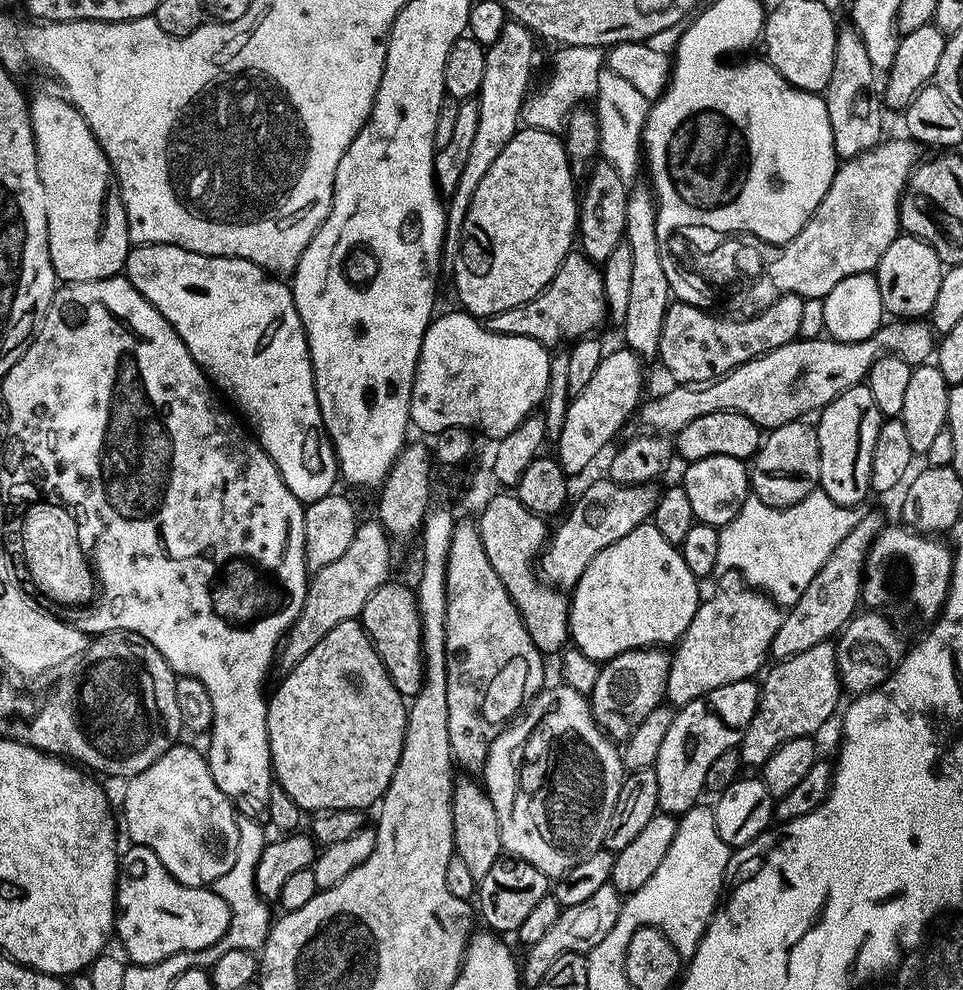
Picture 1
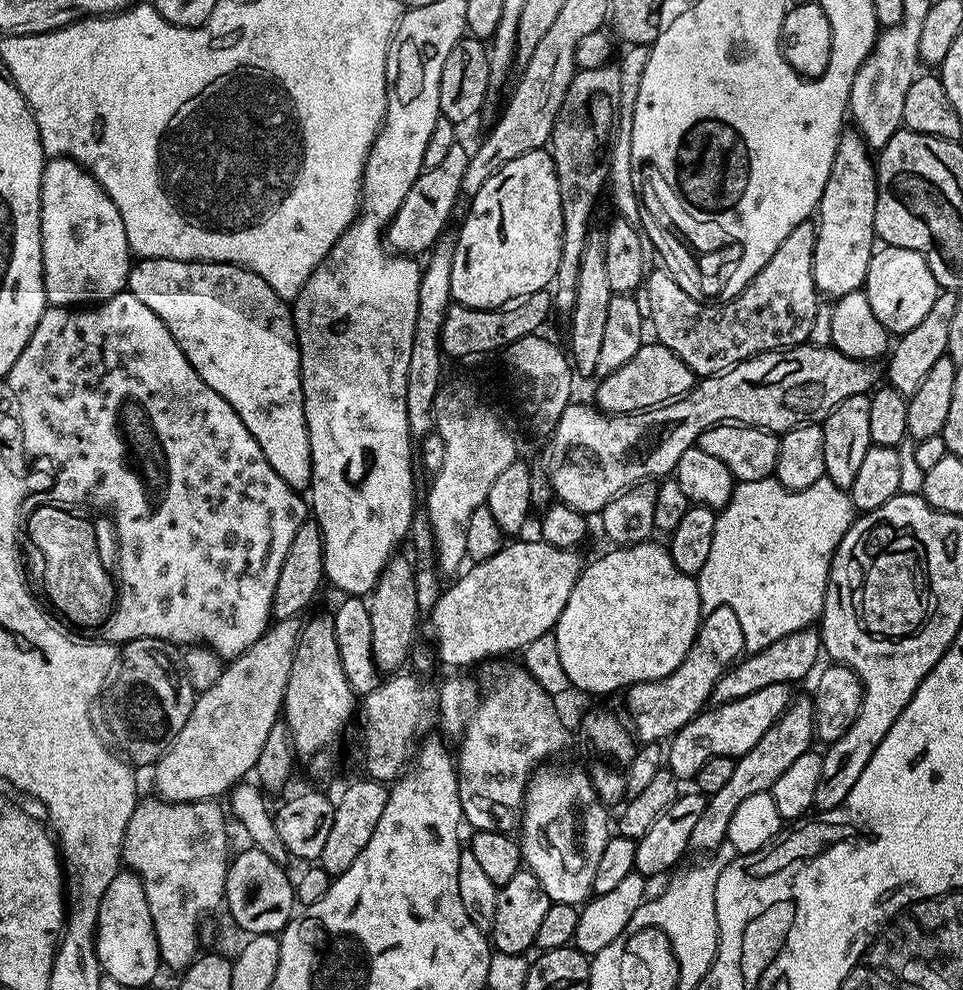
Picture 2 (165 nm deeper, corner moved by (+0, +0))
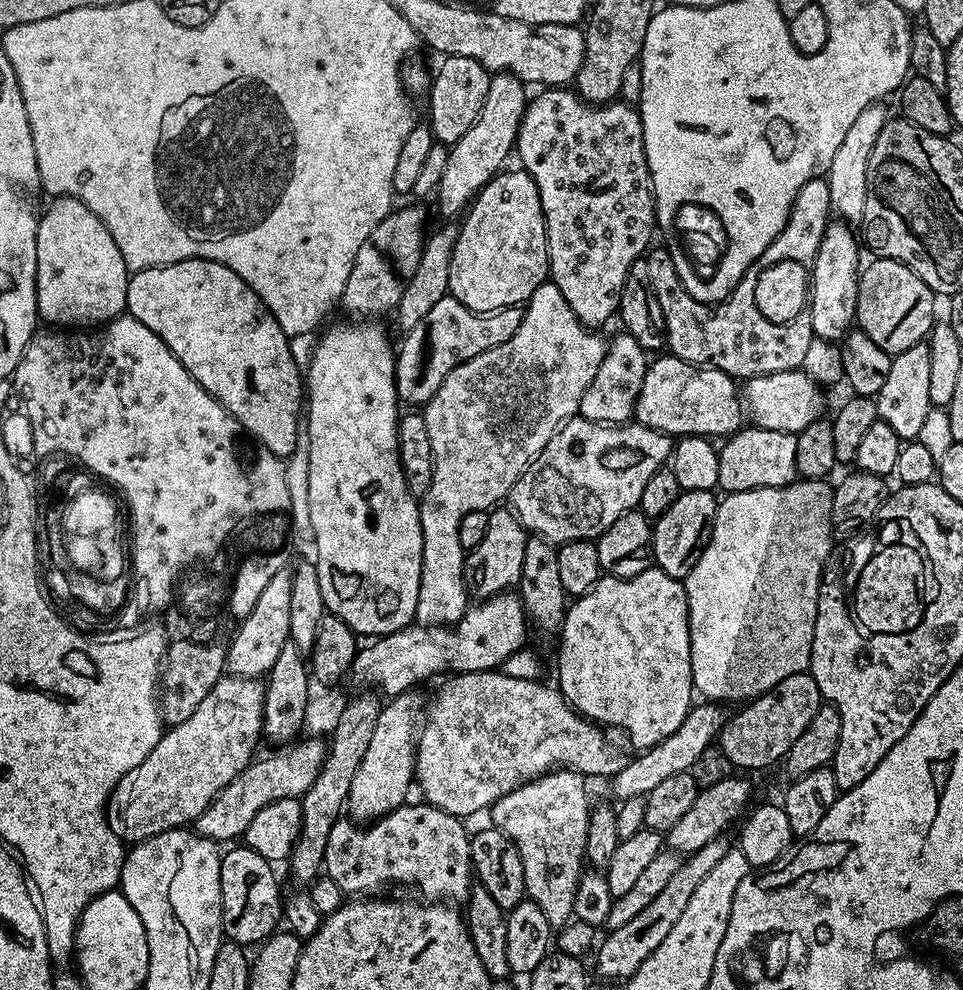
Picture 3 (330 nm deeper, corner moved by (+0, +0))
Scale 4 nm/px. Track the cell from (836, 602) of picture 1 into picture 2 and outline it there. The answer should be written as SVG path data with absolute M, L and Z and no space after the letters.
M812 626L801 628L799 632L790 634L786 638L778 638L778 642L770 642L770 646L737 660L718 678L718 682L712 688L711 703L725 704L731 700L746 698L746 694L754 694L754 690L763 690L765 686L795 685L795 680L813 675L812 667L815 666L816 659L821 659L821 656L822 645L819 631Z

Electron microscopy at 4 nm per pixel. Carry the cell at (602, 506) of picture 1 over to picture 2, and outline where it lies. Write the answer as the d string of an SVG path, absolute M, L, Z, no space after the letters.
M516 538L505 543L490 558L475 561L469 572L461 571L453 579L457 580L441 591L430 613L432 644L436 647L437 658L452 668L464 668L490 656L504 658L507 652L523 653L536 638L553 631L582 571L578 553L570 548L555 548L539 538L528 541Z

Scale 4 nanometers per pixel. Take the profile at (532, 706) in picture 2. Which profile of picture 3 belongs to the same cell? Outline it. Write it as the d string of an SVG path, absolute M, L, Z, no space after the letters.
M553 770L531 784L510 790L490 809L491 827L505 832L514 846L518 846L527 899L538 905L556 930L573 919L574 898L586 864L584 847L590 803L584 784L587 784L585 777L578 772Z

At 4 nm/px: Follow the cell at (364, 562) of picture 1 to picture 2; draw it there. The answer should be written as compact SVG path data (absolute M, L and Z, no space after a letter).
M276 620L262 634L262 638L258 638L258 642L254 642L254 646L250 646L250 650L246 650L241 656L233 656L227 661L222 670L222 678L215 682L214 686L201 691L196 697L194 706L190 710L190 718L186 718L186 726L182 726L182 730L178 730L178 738L174 738L174 742L168 747L167 752L163 752L159 760L154 765L156 771L156 792L155 795L161 800L168 800L172 804L178 802L194 802L195 800L216 800L220 795L231 793L237 784L245 779L244 776L253 771L258 762L258 754L262 750L266 738L270 734L270 726L274 726L282 716L284 706L284 695L286 694L286 682L290 682L290 666L294 666L294 650L298 646L298 638L300 637L301 625L296 620Z

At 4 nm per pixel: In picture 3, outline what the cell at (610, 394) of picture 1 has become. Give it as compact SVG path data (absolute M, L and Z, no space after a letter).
M660 354L649 363L646 370L646 378L642 382L642 388L636 399L634 420L637 424L645 424L647 428L667 432L673 438L681 436L727 438L732 433L740 431L746 420L746 412L742 407L741 389L733 377L717 368L697 368L695 364L687 364L686 361L679 360L677 356Z

